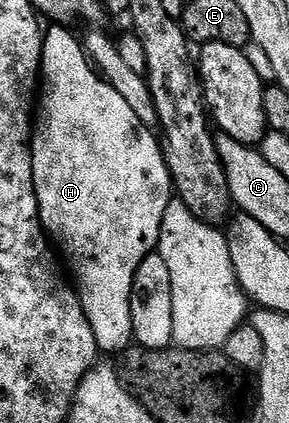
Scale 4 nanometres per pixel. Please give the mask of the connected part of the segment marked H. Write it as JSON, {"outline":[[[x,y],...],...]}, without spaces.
{"outline":[[[53,26],[41,41],[39,115],[31,137],[37,215],[48,239],[54,245],[61,244],[69,259],[68,271],[71,276],[73,271],[77,297],[87,314],[87,322],[91,322],[98,349],[102,353],[120,354],[134,343],[131,286],[135,270],[139,270],[143,258],[158,251],[163,214],[167,214],[167,206],[175,199],[175,189],[154,129],[135,118],[135,110],[99,75],[82,41],[69,31],[65,26]]]}

